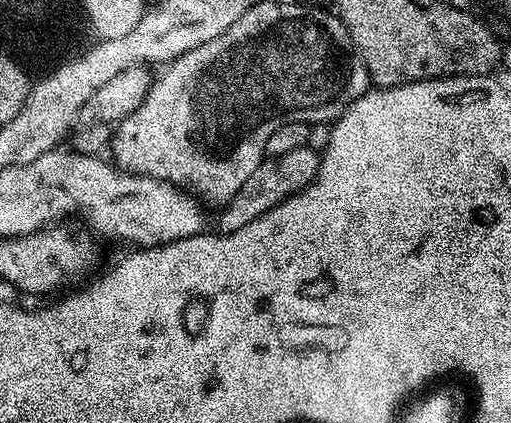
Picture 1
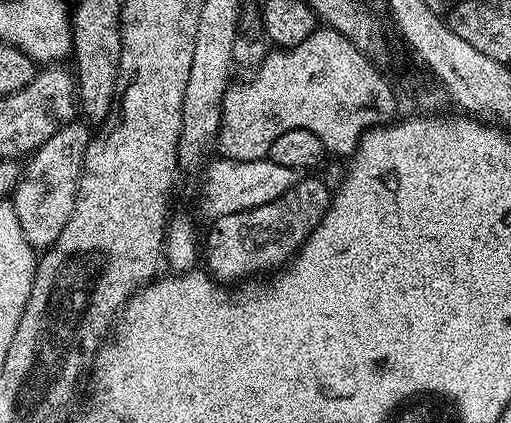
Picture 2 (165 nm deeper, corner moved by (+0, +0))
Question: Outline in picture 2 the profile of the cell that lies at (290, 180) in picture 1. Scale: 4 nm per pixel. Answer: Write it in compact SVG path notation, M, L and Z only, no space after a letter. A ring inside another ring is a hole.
M301 178L294 187L286 190L286 194L282 194L282 198L278 198L272 204L242 210L238 214L226 214L222 218L211 221L209 228L212 229L208 232L208 240L206 236L207 269L215 279L228 286L247 281L244 280L247 276L256 276L259 272L275 273L299 252L301 246L306 242L306 238L318 226L318 222L322 222L326 210L332 204L332 198L333 193L322 179Z

